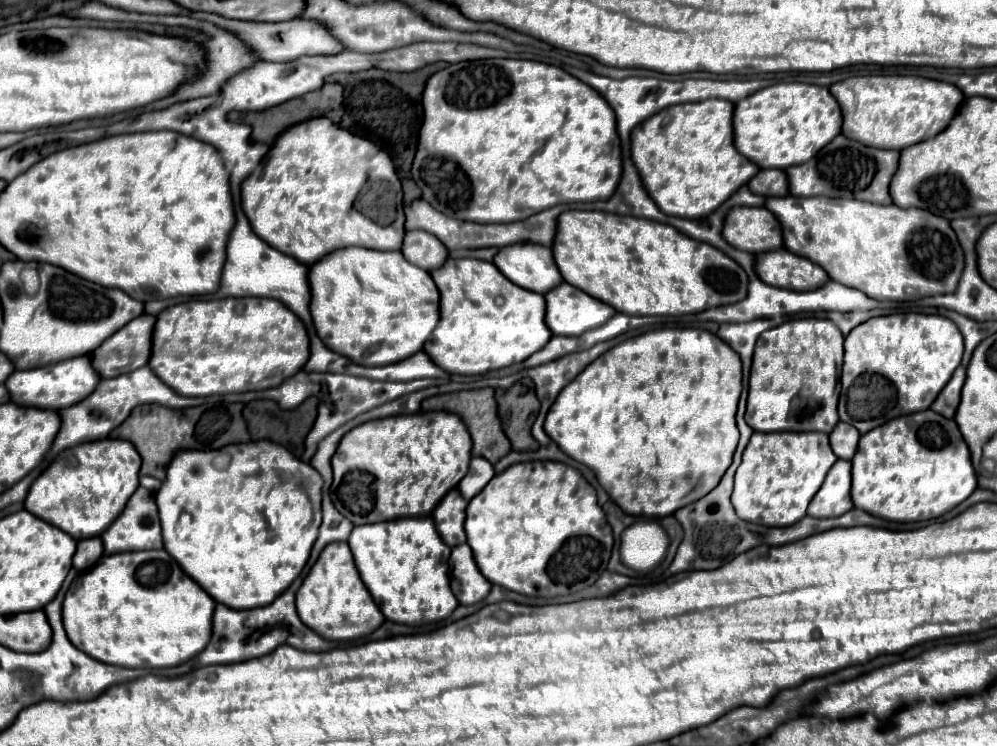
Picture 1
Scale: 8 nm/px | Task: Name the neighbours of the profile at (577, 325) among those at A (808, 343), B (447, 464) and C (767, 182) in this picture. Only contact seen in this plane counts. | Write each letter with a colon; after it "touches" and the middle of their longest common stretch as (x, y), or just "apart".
A: apart
B: apart
C: apart

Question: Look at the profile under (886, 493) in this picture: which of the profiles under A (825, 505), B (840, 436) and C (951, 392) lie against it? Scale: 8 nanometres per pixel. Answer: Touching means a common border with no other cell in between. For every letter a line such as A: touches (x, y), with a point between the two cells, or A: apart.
A: touches (850, 485)
B: touches (857, 447)
C: touches (940, 414)

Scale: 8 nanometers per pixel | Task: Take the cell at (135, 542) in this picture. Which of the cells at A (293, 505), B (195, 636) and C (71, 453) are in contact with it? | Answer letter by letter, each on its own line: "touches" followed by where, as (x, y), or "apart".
A: touches (159, 520)
B: touches (133, 550)
C: touches (120, 512)

